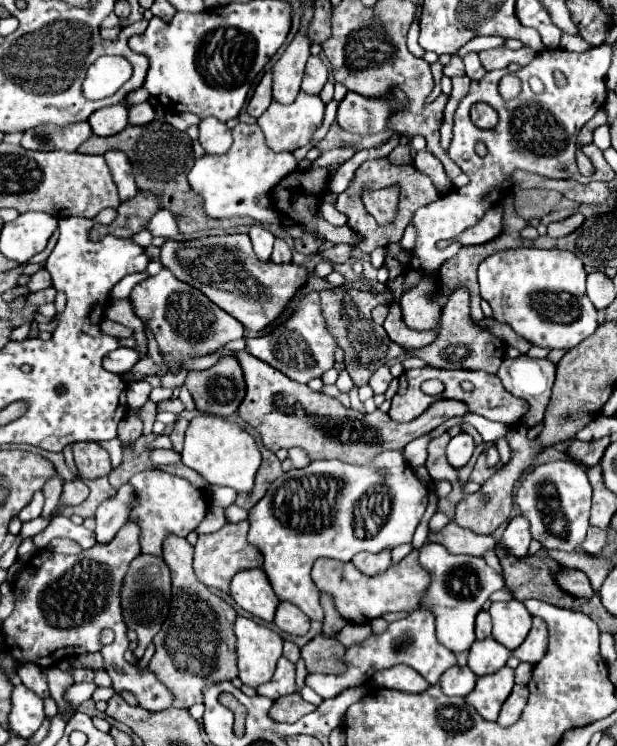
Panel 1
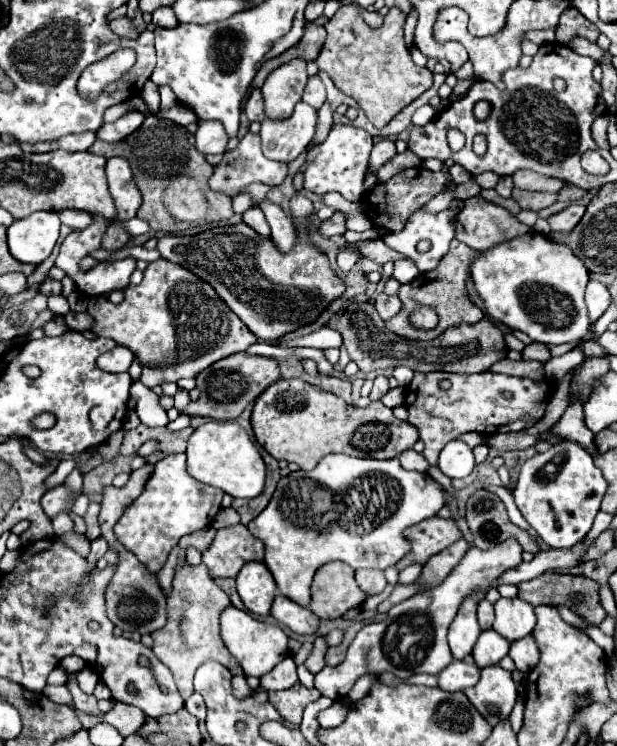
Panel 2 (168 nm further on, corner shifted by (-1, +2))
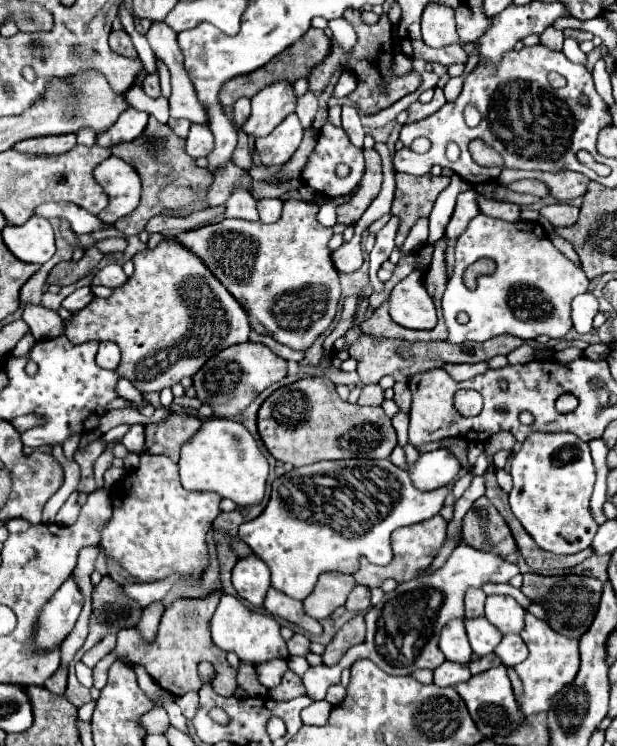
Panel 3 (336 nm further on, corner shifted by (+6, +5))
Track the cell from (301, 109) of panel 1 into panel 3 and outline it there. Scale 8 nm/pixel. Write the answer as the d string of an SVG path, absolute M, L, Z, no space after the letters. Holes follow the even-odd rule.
M289 114L271 134L263 138L255 138L255 148L261 156L261 162L265 166L283 166L289 162L297 146L301 144L303 138L303 126L297 118L297 114Z

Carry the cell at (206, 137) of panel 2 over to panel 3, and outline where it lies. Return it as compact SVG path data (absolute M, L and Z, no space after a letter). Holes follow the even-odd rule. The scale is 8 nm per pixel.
M191 124L187 136L187 154L191 158L207 156L213 150L213 132L207 124Z

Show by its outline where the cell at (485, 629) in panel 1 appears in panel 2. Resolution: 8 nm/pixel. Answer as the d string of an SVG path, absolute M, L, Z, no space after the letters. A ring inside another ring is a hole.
M482 599L478 603L478 625L480 629L490 629L494 623L494 607L488 599Z

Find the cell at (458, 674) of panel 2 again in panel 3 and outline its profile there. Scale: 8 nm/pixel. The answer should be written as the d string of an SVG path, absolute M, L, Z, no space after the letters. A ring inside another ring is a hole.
M445 660L439 668L435 668L435 684L443 686L443 688L445 686L457 686L469 678L471 678L471 670L467 664Z

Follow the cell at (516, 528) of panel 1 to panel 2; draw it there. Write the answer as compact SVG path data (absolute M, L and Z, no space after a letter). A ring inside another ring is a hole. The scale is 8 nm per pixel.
M506 539L500 545L494 545L492 549L486 551L470 547L462 557L462 561L456 565L456 569L452 569L452 573L440 585L394 605L386 613L386 619L362 627L352 645L348 647L344 663L340 663L338 667L324 667L320 673L316 673L314 687L324 697L336 701L338 695L346 697L356 679L362 677L364 673L380 675L388 671L400 679L408 679L416 673L438 675L454 659L446 641L446 633L462 601L476 591L490 589L502 577L504 571L516 569L520 563L522 563L522 547L518 545L516 539Z

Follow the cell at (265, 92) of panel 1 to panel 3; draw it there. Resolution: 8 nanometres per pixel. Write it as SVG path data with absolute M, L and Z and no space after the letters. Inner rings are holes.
M239 98L233 108L235 108L235 124L243 126L245 120L249 118L249 114L251 114L251 100L249 98Z

